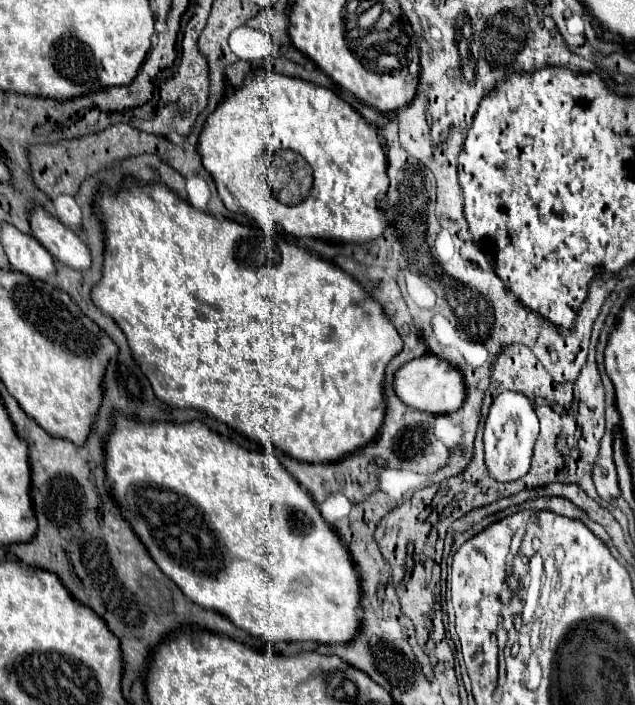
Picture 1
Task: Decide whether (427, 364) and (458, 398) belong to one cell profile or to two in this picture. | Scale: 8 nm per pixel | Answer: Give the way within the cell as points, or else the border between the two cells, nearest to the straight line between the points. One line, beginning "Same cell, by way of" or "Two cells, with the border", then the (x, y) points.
Same cell, by way of (456, 393)

